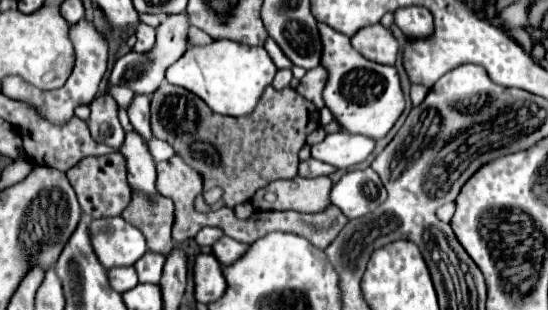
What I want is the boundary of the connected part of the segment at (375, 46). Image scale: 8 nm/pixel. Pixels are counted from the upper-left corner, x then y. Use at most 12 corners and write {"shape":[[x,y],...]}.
{"shape":[[376,23],[354,35],[354,49],[370,61],[394,65],[398,41]]}

